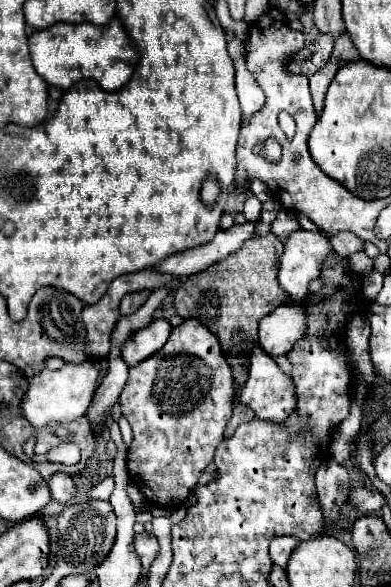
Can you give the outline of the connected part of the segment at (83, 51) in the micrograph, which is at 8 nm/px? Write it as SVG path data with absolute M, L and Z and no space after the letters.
M118 16L108 24L96 26L90 22L82 24L54 24L48 30L34 30L28 38L30 56L36 72L48 80L48 84L68 90L80 80L94 80L104 92L116 92L122 88L138 64L138 50L132 46L130 36Z

